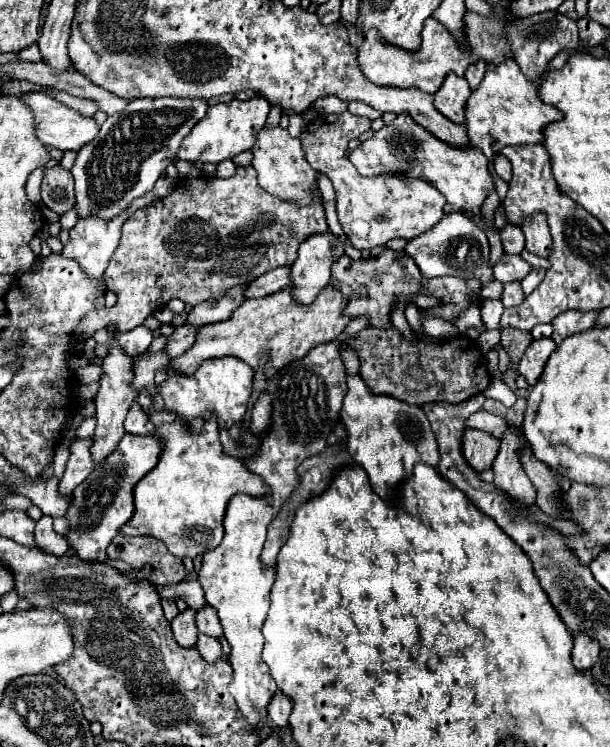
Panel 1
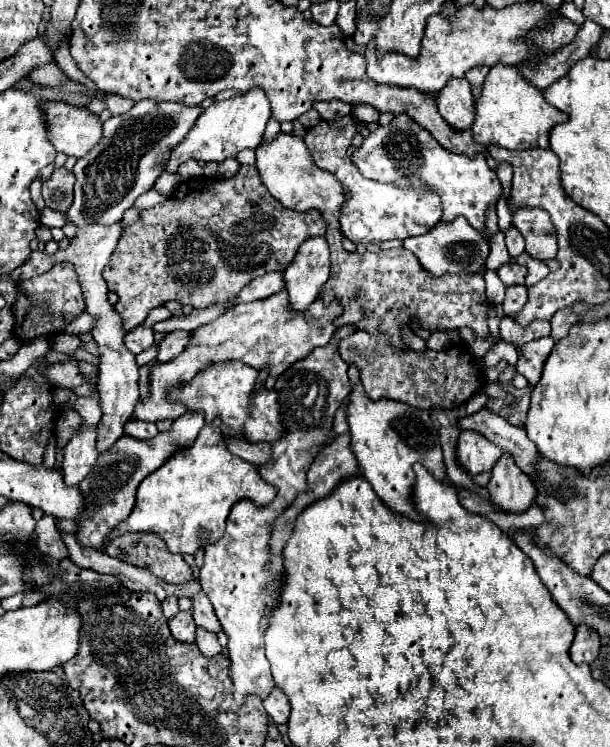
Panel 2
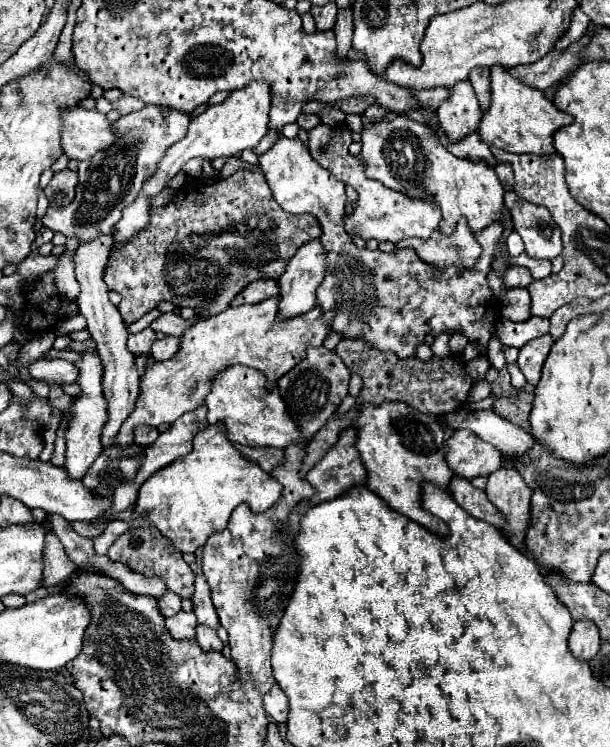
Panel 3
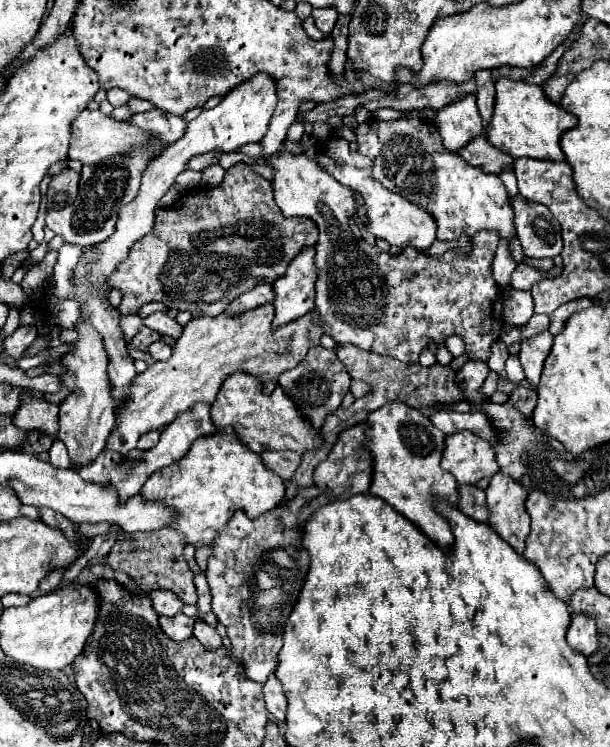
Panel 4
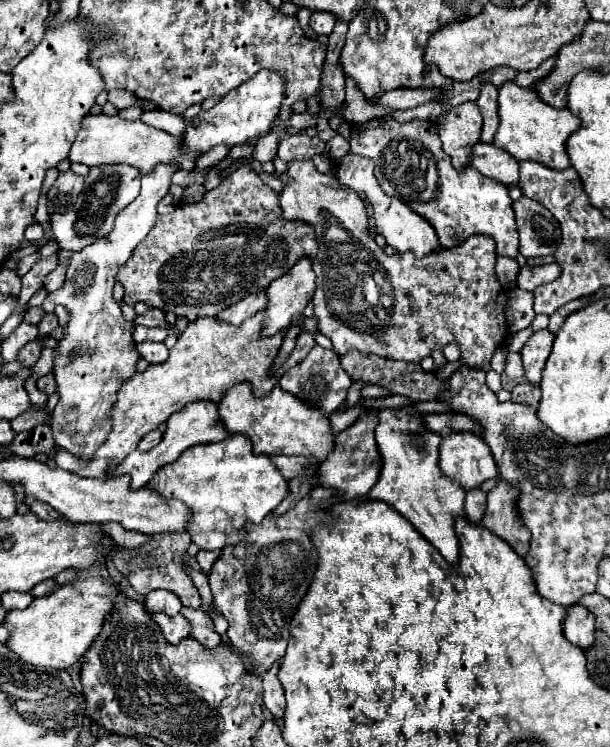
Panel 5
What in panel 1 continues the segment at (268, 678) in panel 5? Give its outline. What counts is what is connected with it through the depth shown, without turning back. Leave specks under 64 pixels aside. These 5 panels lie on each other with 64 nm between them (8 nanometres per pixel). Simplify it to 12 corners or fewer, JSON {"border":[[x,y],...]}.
{"border":[[276,690],[268,716],[276,726],[288,726],[292,700]]}

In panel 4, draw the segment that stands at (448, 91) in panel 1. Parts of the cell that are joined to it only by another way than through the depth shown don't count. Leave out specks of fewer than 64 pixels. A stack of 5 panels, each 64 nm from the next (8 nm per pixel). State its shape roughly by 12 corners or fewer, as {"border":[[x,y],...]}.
{"border":[[476,96],[438,110],[444,148],[458,154],[482,134]]}

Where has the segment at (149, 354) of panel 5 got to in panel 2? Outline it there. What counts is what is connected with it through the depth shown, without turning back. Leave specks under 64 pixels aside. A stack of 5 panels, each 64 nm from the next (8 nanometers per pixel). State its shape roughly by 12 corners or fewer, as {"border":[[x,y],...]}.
{"border":[[172,332],[158,344],[158,362],[176,358],[188,344],[188,332]]}

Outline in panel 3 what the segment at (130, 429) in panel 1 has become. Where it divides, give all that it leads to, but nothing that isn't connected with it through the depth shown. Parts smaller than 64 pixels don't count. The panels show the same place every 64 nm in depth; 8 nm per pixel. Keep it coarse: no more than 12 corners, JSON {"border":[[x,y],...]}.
{"border":[[136,428],[136,444],[150,446],[156,428]]}

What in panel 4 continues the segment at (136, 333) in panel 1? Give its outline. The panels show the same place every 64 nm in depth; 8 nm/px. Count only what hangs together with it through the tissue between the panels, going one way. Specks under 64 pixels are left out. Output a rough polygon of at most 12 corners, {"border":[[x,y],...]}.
{"border":[[140,328],[132,338],[134,348],[146,352],[148,346],[162,338],[160,332]]}

